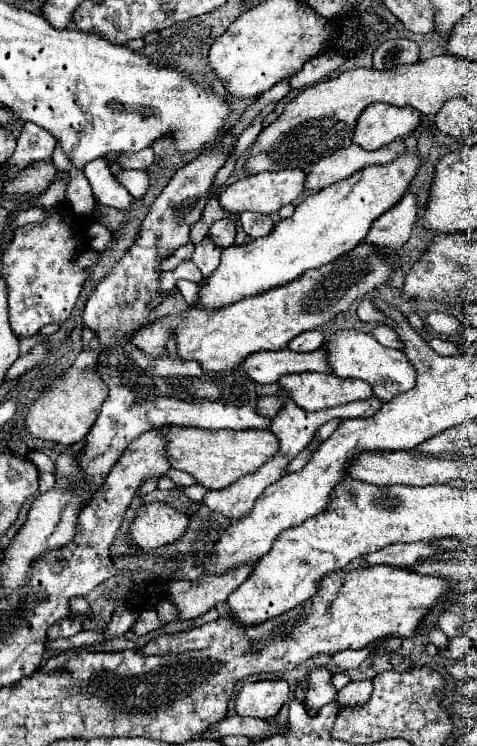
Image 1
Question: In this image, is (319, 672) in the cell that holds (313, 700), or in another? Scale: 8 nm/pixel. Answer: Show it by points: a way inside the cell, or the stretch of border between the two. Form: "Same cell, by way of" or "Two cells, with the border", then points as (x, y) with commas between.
Same cell, by way of (316, 700)

